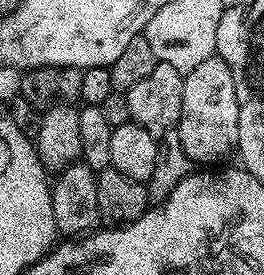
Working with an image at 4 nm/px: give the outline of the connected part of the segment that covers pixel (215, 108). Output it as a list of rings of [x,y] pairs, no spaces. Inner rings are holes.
[[[218,57],[197,63],[183,79],[181,119],[177,126],[185,155],[199,167],[215,167],[236,152],[239,143],[237,123],[237,87],[233,87],[233,71]]]

